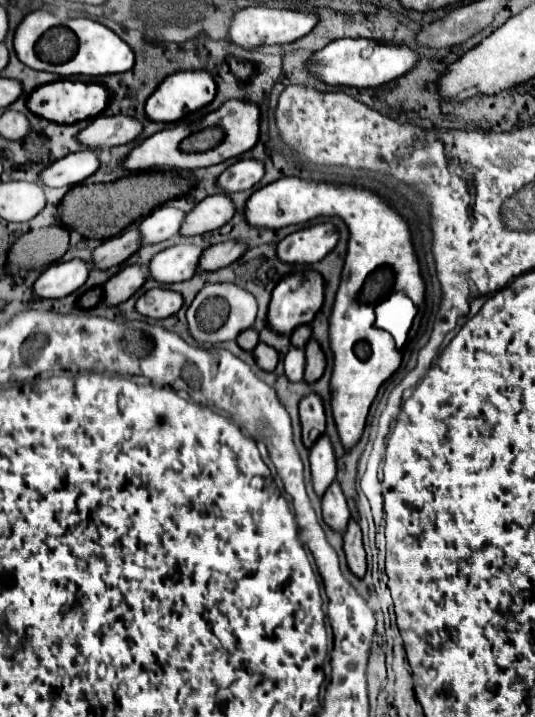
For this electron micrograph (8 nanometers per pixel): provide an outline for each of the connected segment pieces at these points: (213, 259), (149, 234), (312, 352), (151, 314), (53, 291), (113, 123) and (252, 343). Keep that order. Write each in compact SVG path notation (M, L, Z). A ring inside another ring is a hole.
M223 242L223 244L215 244L207 250L203 250L199 264L197 264L197 272L215 272L221 270L229 264L233 264L241 254L245 252L245 246L239 242Z
M171 206L153 210L137 226L137 230L141 232L141 244L157 244L175 236L179 232L183 218L185 218L185 212Z
M311 340L305 346L305 382L313 384L323 376L325 370L325 356L319 348L319 344L315 344L315 340Z
M151 288L135 302L135 310L139 314L155 320L173 316L175 312L179 312L181 306L183 306L183 296L167 288Z
M83 260L55 262L33 284L33 292L39 298L65 298L85 284L89 266Z
M99 114L93 118L79 134L77 140L81 146L97 150L97 148L111 148L133 142L141 134L141 122L129 120L129 116L103 116Z
M253 328L241 332L241 336L237 336L237 344L239 344L245 352L251 352L251 350L259 344L259 340L257 340L257 332L253 332Z

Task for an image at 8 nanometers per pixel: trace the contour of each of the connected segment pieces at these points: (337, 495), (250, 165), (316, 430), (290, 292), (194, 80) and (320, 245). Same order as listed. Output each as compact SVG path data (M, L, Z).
M333 482L329 486L329 490L325 492L325 496L321 500L321 508L323 508L325 524L331 530L343 534L347 530L347 522L349 522L349 508L347 508L345 496L343 496L343 492L341 492L337 482Z
M239 160L235 164L231 164L217 180L217 186L227 192L241 192L241 190L249 190L253 188L261 178L263 178L265 170L263 170L263 162L259 160Z
M317 394L305 396L301 400L303 406L299 406L301 416L301 432L303 432L303 444L311 448L323 434L325 434L325 410L321 404L321 398Z
M317 272L305 276L289 274L273 290L267 320L277 334L291 334L297 326L309 324L323 306L323 278Z
M175 72L147 98L145 116L151 122L177 122L213 98L215 82L209 72Z
M315 224L297 230L277 244L277 256L287 264L315 264L337 244L337 232L331 224Z

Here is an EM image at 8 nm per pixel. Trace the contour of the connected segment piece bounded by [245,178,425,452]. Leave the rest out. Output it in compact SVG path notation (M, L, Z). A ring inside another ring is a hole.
M281 178L259 188L245 202L245 222L253 228L279 230L283 226L309 222L317 216L339 216L347 224L351 234L341 272L341 284L329 316L329 344L335 360L331 374L331 410L341 444L345 446L345 452L349 452L359 442L365 430L369 406L375 400L379 386L401 364L401 354L397 352L397 348L393 348L393 338L385 332L377 332L377 328L373 326L373 306L359 302L363 282L373 270L377 270L377 266L389 266L395 274L393 290L407 294L419 306L423 306L425 282L419 272L419 262L411 244L411 232L407 222L385 200L381 200L369 190L353 186L333 186L325 182L309 182L301 178ZM361 340L369 342L371 346L371 356L367 360L359 360L353 352L353 346Z

